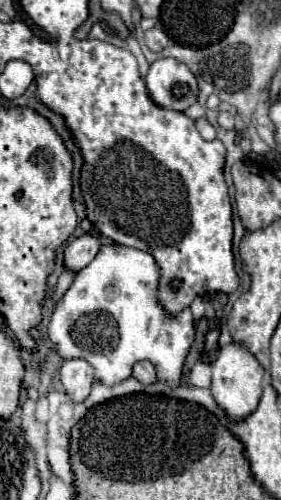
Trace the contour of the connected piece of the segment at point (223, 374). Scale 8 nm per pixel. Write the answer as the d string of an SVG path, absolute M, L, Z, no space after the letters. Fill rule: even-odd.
M231 342L229 346L223 346L219 350L219 356L213 364L213 368L217 372L213 372L213 384L211 384L211 392L213 398L217 400L217 404L229 414L231 420L241 420L245 416L249 416L261 398L261 382L263 382L263 366L257 362L257 358L243 348L237 342Z

